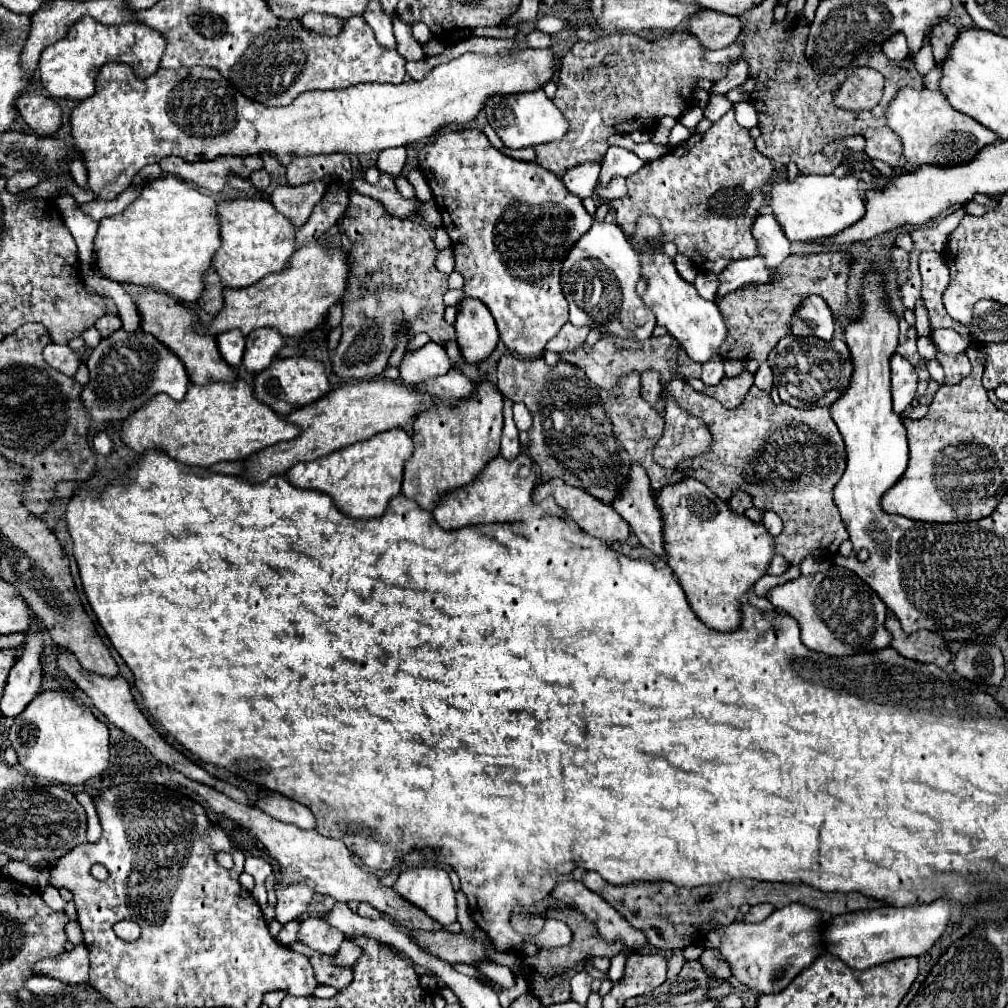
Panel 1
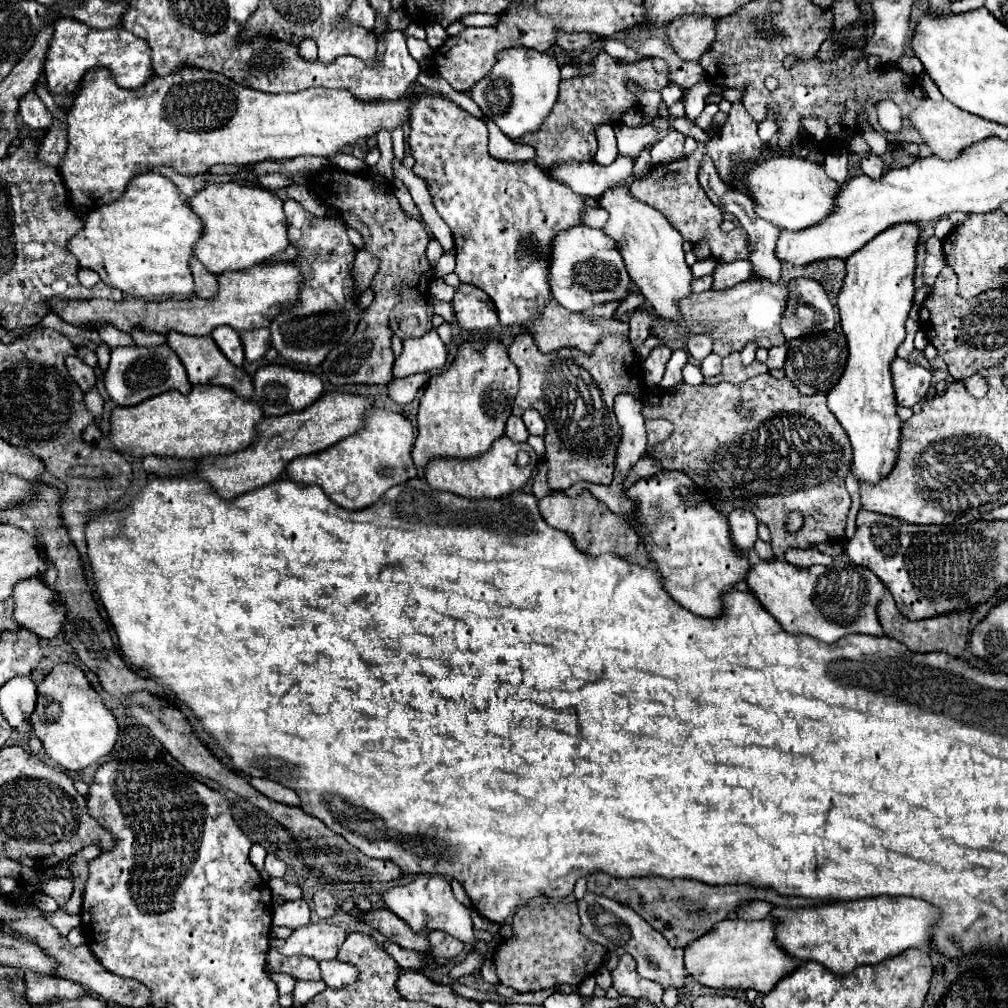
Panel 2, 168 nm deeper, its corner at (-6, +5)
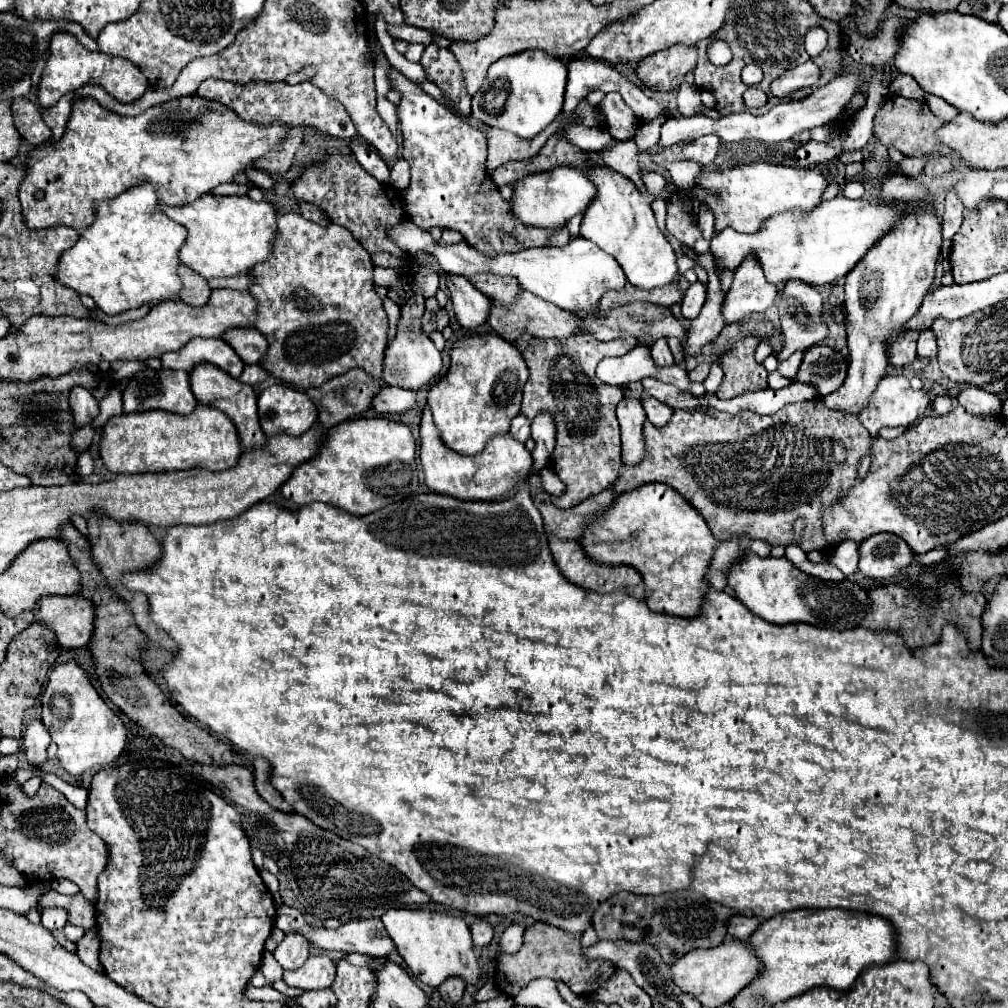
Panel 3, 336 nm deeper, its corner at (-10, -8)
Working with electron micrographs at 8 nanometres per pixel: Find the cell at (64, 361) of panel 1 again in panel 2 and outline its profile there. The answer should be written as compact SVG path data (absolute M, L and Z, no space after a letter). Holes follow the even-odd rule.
M67 356L67 370L69 370L69 374L71 374L71 378L73 378L73 382L83 390L83 392L87 392L87 390L91 390L93 386L95 386L95 372L93 372L93 368L89 368L81 358L75 358L75 356Z

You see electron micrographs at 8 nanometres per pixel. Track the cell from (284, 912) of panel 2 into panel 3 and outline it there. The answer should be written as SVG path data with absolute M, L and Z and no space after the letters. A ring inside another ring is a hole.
M287 933L273 955L284 970L295 970L308 959L309 950L309 941L301 933Z

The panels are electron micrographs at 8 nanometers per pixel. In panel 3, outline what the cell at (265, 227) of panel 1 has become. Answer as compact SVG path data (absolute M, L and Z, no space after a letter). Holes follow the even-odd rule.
M207 193L185 207L161 205L161 209L189 231L189 237L179 251L179 259L205 279L247 273L255 265L267 261L273 253L273 241L277 239L277 211L267 201L215 197Z

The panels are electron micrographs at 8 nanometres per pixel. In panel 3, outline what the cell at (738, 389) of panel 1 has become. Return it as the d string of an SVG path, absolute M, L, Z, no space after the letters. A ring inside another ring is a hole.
M745 337L721 357L725 379L715 393L719 399L733 399L749 391L767 389L767 371L753 357L757 345L759 341L755 337Z

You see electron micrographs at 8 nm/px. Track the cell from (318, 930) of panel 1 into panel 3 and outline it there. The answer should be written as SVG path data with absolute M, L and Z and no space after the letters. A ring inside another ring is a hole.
M313 955L299 969L283 973L283 981L287 985L301 987L305 991L331 987L333 977L335 977L335 961L327 955Z

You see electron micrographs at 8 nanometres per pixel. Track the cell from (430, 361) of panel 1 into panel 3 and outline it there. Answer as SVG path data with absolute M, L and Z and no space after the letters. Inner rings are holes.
M413 295L405 305L401 305L401 319L397 325L397 337L385 351L385 365L383 365L383 381L387 385L403 387L419 391L429 385L443 369L443 357L433 341L421 331L421 315L425 311L425 297Z

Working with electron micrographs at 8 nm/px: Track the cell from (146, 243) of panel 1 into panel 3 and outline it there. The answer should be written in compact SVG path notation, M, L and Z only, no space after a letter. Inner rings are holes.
M151 183L137 185L109 201L107 207L105 201L97 203L93 225L61 255L57 281L77 293L91 295L97 307L109 315L173 299L183 287L177 267L185 237L187 229L161 213L155 187Z

